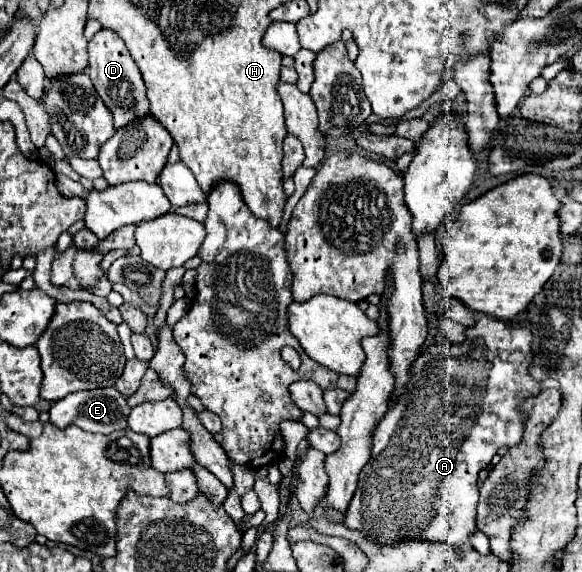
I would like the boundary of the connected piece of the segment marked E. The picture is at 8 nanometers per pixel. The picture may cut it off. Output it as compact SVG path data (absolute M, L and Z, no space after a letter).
M99 388L99 390L83 390L65 396L63 400L57 400L51 404L51 424L57 428L67 428L71 424L87 430L87 432L97 432L97 434L111 434L115 430L125 430L127 428L127 418L129 418L131 406L127 400L115 390L115 388Z

